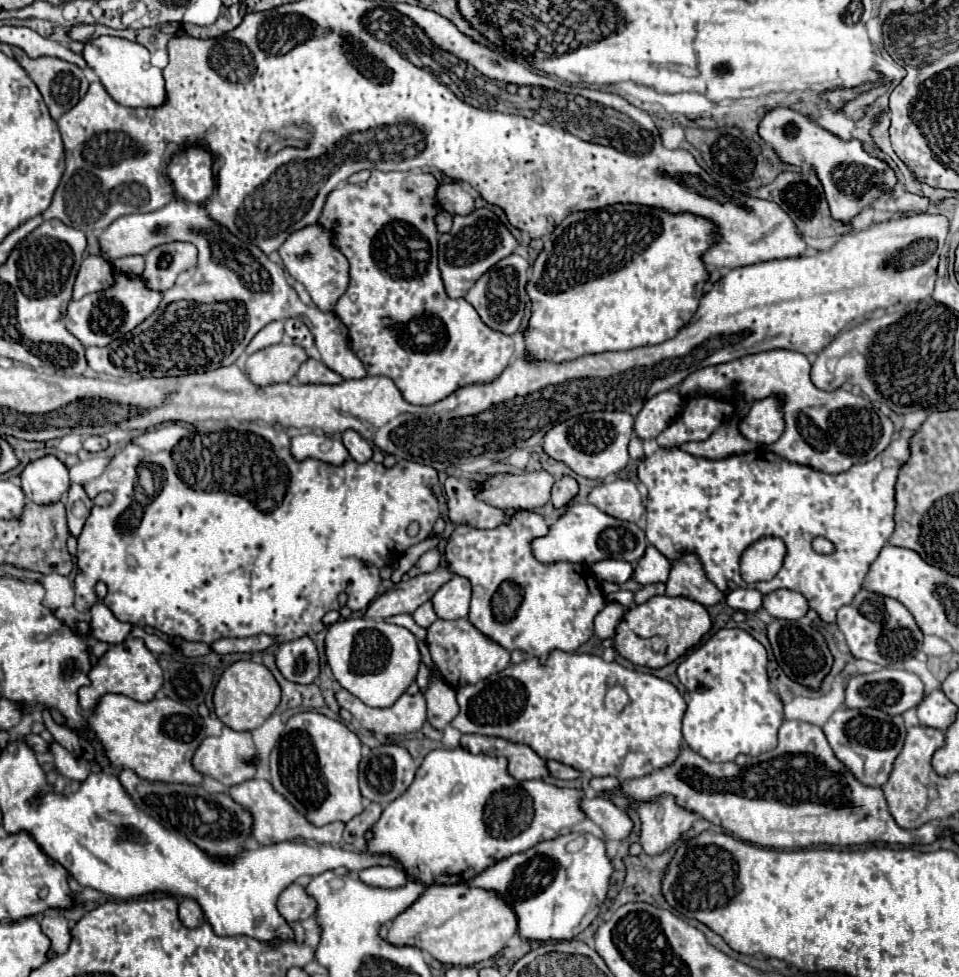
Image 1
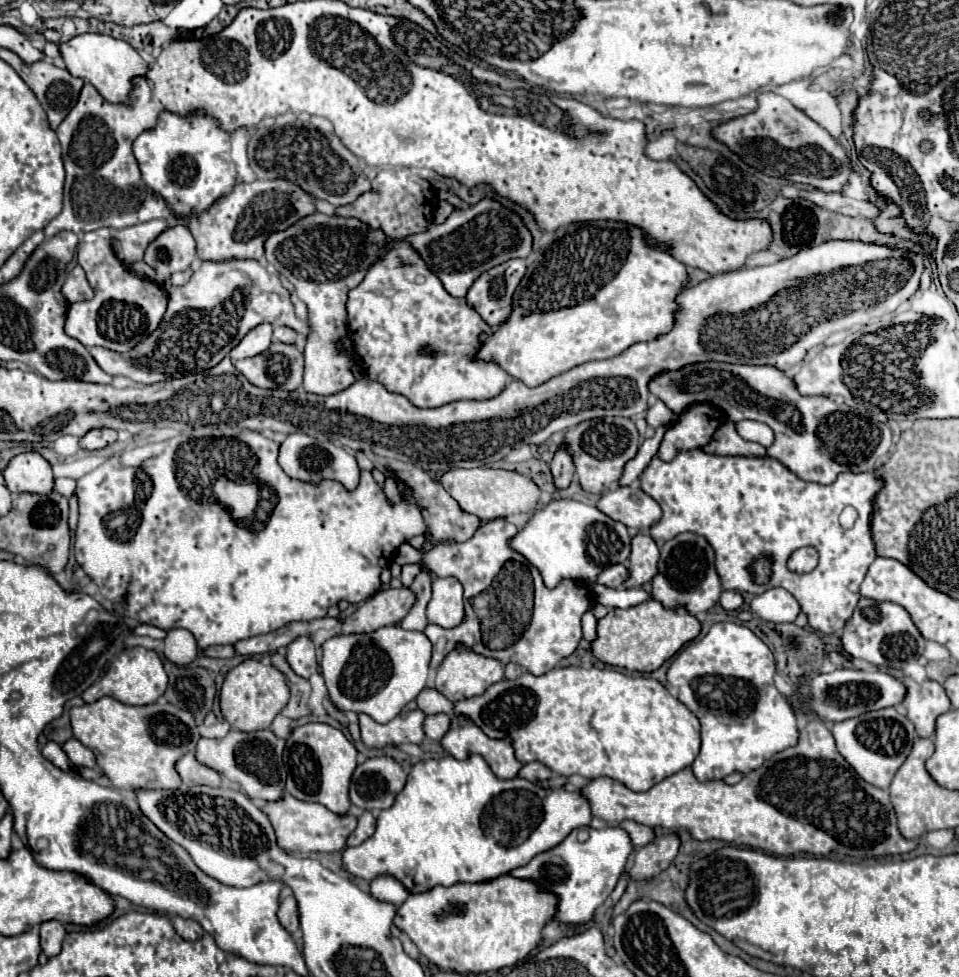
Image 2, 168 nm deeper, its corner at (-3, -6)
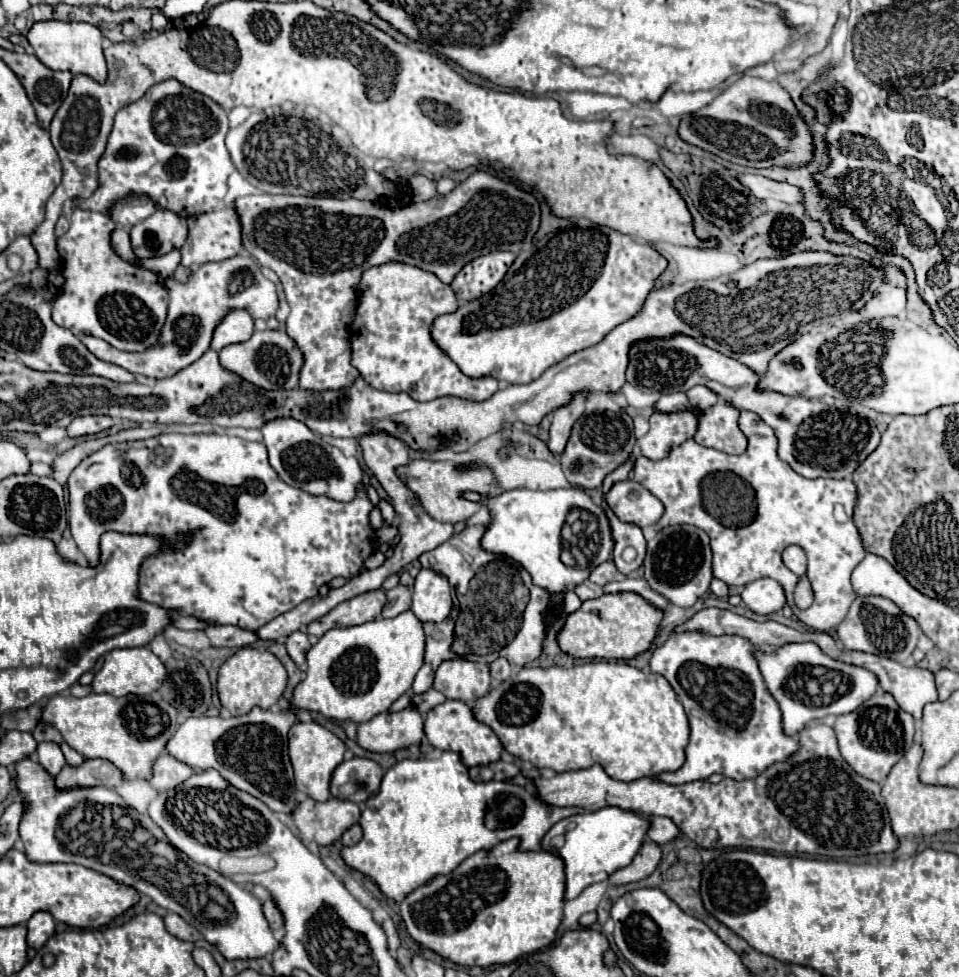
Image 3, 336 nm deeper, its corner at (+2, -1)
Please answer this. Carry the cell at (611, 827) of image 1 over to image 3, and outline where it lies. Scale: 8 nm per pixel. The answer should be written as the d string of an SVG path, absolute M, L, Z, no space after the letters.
M653 817L651 821L651 829L647 833L647 837L659 845L673 841L677 835L681 835L679 827L669 819L669 817Z

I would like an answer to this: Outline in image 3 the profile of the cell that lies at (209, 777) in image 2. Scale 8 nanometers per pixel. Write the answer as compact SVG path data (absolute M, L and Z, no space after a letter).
M163 753L153 763L153 775L151 775L151 779L147 779L147 783L155 791L169 791L169 789L177 787L179 783L183 783L185 779L189 779L191 773L195 773L191 767L187 767L185 763Z

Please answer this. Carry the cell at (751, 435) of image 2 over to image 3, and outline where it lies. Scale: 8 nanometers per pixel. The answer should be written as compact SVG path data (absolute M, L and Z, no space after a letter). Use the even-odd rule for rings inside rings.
M741 411L738 425L749 445L745 453L739 455L737 463L733 455L701 447L695 439L687 439L673 447L673 451L661 461L635 455L633 479L665 505L665 513L655 525L657 531L669 525L695 525L709 535L715 579L721 579L731 587L771 577L785 589L787 605L793 609L797 619L815 631L827 633L845 619L849 605L857 597L849 577L855 565L865 557L857 527L847 521L839 523L833 517L835 503L841 503L847 515L851 515L857 501L855 483L851 479L805 479L797 475L777 457L775 431L757 413ZM719 471L723 473L711 475ZM729 471L737 473L741 479L737 479L737 475L729 475ZM753 507L757 507L755 517ZM789 545L799 545L807 553L807 577L813 585L815 601L805 611L793 603L797 579L781 561L781 553Z

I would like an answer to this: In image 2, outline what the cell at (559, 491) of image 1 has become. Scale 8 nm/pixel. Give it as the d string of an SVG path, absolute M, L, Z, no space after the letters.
M558 450L552 464L550 464L550 470L552 470L552 478L554 478L554 486L558 490L564 490L570 486L572 482L572 474L574 474L574 464L572 464L572 458L570 454L566 454L564 450Z

